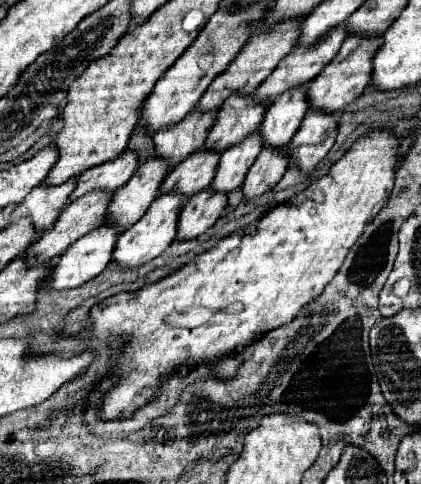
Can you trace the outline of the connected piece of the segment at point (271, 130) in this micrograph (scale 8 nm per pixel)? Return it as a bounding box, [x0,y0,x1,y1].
[260,86,308,148]

